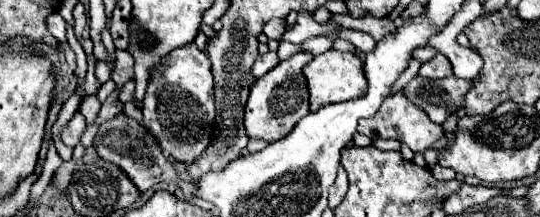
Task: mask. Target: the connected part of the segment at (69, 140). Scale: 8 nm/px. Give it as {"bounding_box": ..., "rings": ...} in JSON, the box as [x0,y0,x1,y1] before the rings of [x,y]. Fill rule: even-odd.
{"bounding_box":[62,114,86,148],"rings":[[[74,114],[74,118],[64,126],[62,130],[62,142],[70,148],[74,148],[78,142],[80,142],[80,136],[82,132],[86,130],[86,122],[84,122],[84,116],[82,114]]]}

